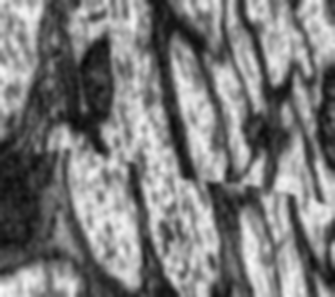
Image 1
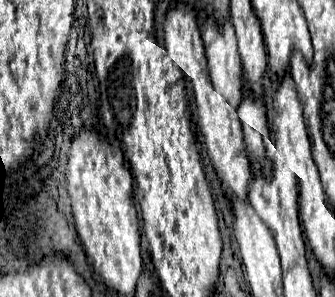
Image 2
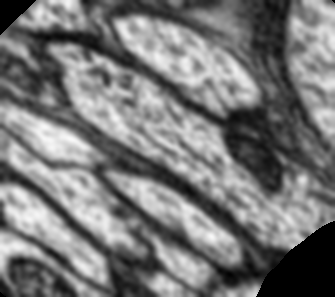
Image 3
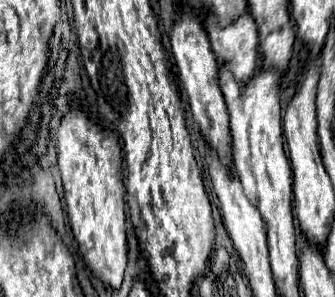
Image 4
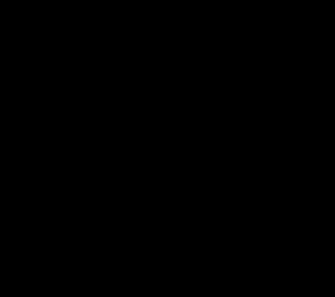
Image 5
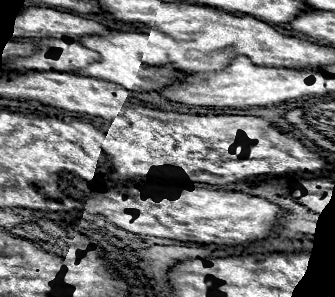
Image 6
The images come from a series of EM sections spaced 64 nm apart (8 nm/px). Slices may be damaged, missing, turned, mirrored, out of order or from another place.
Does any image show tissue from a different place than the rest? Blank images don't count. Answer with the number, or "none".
none

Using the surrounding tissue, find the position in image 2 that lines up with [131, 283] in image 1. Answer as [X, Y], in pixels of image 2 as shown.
[127, 291]

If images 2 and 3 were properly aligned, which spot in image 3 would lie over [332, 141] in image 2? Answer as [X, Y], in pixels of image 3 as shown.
[36, 268]

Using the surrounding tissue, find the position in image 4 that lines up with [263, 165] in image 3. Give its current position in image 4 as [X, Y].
[108, 73]

